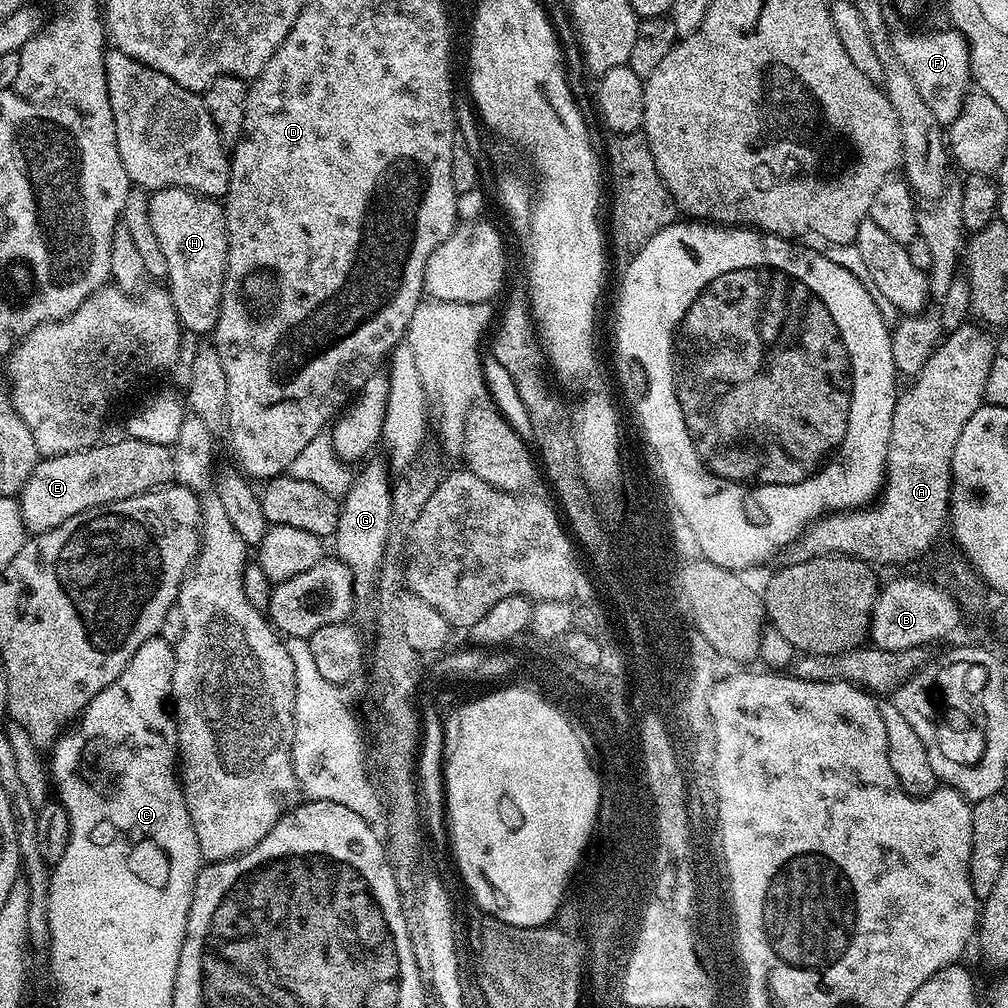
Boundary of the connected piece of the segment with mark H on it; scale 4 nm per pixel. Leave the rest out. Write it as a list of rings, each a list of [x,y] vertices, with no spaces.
[[[158,188],[149,195],[150,224],[162,246],[162,255],[166,258],[166,287],[172,295],[174,310],[181,325],[192,332],[211,333],[218,322],[222,286],[228,265],[228,231],[224,217],[224,205],[213,197],[200,196],[185,188]]]

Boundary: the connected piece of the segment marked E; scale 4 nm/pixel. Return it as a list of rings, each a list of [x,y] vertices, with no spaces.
[[[123,439],[113,444],[97,442],[91,448],[70,454],[41,458],[30,478],[26,478],[26,486],[18,497],[21,518],[27,531],[32,534],[49,532],[54,526],[66,522],[66,518],[74,518],[74,514],[137,496],[140,492],[163,488],[175,481],[174,454],[169,445]]]

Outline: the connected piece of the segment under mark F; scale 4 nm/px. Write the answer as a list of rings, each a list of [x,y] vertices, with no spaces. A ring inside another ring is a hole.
[[[905,30],[893,35],[894,51],[914,80],[923,101],[930,106],[941,126],[950,126],[962,114],[964,99],[973,83],[968,42],[961,32],[911,32]],[[969,84],[969,85],[968,85]]]

